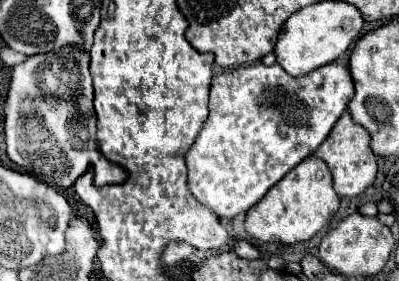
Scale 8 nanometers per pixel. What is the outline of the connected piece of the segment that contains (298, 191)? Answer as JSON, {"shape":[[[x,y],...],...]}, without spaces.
{"shape":[[[310,156],[310,160],[302,160],[294,172],[288,172],[258,204],[254,204],[254,208],[250,208],[250,212],[246,212],[246,232],[260,242],[294,244],[310,240],[330,222],[338,206],[340,198],[332,188],[332,174],[326,162]]]}

